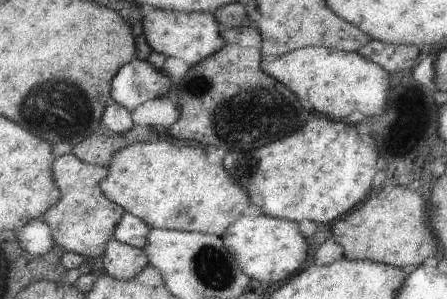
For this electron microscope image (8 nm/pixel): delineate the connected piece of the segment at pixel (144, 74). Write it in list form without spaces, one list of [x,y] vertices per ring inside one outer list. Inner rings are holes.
[[[130,60],[112,81],[109,101],[134,110],[138,104],[166,95],[170,80],[147,61]]]

